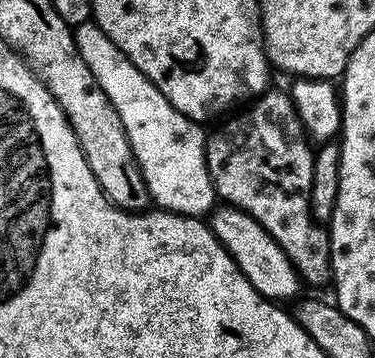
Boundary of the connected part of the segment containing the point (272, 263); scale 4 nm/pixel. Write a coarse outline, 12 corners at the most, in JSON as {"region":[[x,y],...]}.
{"region":[[238,206],[208,215],[214,236],[264,298],[298,297],[283,248]]}

